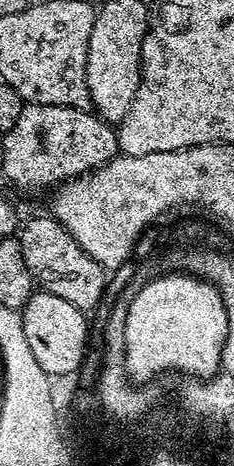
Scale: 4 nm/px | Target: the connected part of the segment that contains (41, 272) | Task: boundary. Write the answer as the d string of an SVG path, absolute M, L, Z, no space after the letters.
M48 213L37 215L34 219L24 220L19 231L23 261L27 261L27 269L31 269L34 280L44 290L55 293L55 297L63 297L63 301L71 301L79 310L86 313L105 295L106 268L100 267L81 246L67 233L67 229L59 220Z

